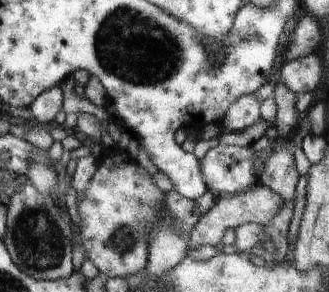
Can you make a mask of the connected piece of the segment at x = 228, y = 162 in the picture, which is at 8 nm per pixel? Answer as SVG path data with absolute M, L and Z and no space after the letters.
M222 143L210 148L199 160L208 190L218 197L238 196L260 184L254 172L253 148L253 144L241 147Z

